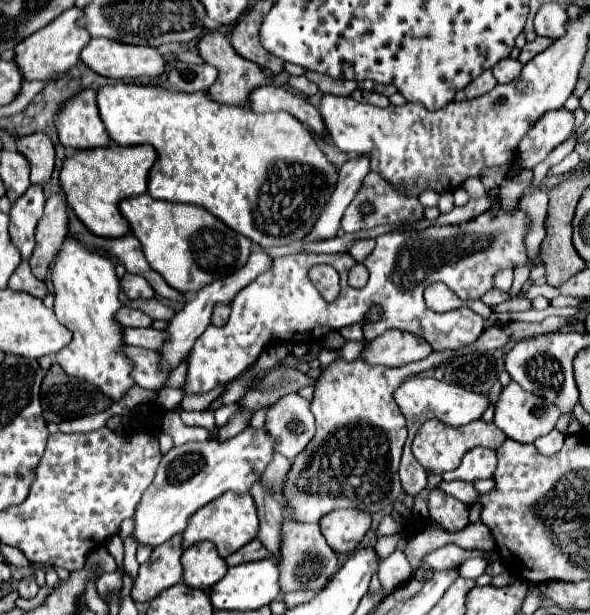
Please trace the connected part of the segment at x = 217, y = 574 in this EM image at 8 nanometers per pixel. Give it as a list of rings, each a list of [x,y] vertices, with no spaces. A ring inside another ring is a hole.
[[[195,543],[185,549],[181,563],[183,583],[195,589],[209,589],[227,573],[227,563],[217,555],[213,543]]]

